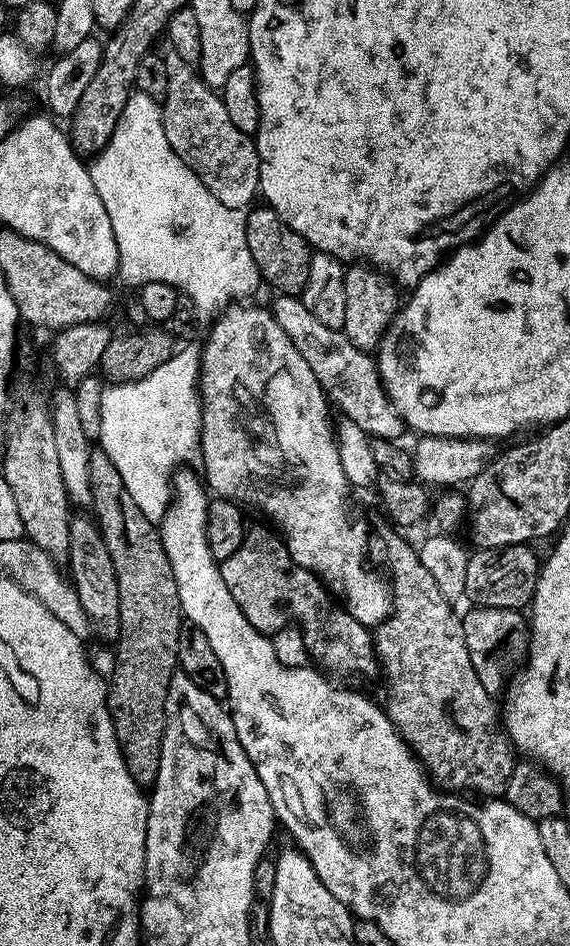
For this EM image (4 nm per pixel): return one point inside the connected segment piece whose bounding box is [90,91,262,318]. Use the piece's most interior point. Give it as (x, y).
(169, 228)

